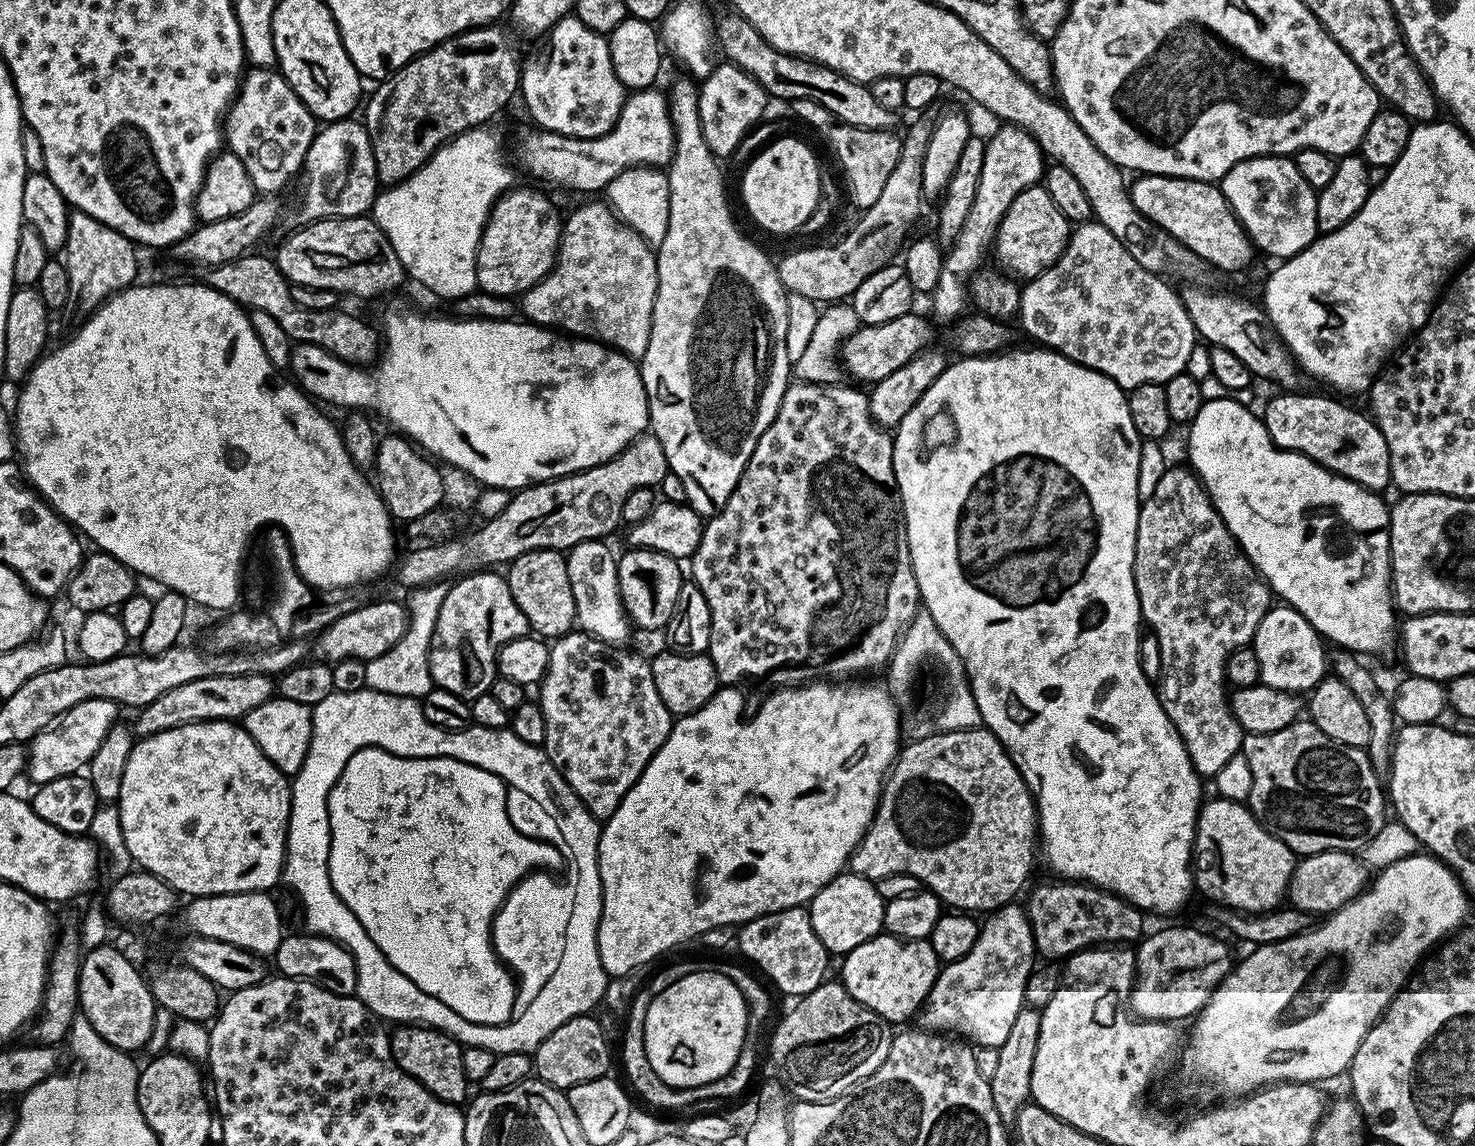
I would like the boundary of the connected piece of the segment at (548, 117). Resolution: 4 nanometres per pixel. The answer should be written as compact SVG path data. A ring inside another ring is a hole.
M569 14L559 20L537 44L540 45L528 57L523 57L520 70L519 95L522 100L524 96L524 104L532 115L531 123L546 132L583 140L598 138L609 132L624 105L626 89L622 82L618 82L618 74L614 74L607 39L601 33L590 30L590 26L586 26L586 22L579 20L575 14Z

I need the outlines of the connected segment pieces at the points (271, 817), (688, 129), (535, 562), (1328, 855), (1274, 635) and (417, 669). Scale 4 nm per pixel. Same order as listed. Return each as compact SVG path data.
M207 720L197 724L178 726L174 730L159 732L153 736L137 739L130 750L130 758L126 762L126 774L122 774L122 790L118 801L120 807L120 832L124 835L124 848L137 860L139 867L145 872L153 872L158 878L165 880L177 893L198 896L222 896L229 892L268 892L277 883L281 883L284 875L284 855L288 852L288 823L292 809L292 785L289 777L258 750L254 738L246 734L239 723L230 720Z
M692 78L676 80L672 89L667 89L666 99L668 113L672 119L672 162L667 165L668 189L670 190L670 218L666 226L666 238L655 249L658 266L658 290L654 298L654 314L650 322L650 346L646 346L646 354L639 357L640 377L648 399L648 423L651 435L662 442L662 450L666 450L666 462L669 472L682 478L682 486L686 490L686 503L702 518L711 518L726 506L730 494L734 494L734 486L738 486L740 475L750 462L750 454L754 454L754 446L758 438L774 422L778 414L778 406L784 401L784 395L793 375L793 363L787 357L786 330L789 293L785 292L780 276L776 273L776 264L752 240L747 240L740 233L738 225L732 221L732 212L728 209L728 196L724 193L724 176L720 173L717 157L713 156L710 146L706 146L706 138L700 125L700 90L697 81Z
M530 550L506 568L506 579L518 610L526 614L528 627L541 638L564 636L577 627L574 590L570 586L568 561L564 552Z
M1319 852L1305 856L1297 863L1288 883L1286 900L1291 907L1303 912L1331 914L1359 896L1369 883L1370 869L1363 859L1350 852Z
M1269 608L1262 622L1258 622L1258 630L1250 646L1254 654L1258 654L1260 683L1274 686L1274 690L1308 694L1326 675L1325 641L1320 633L1314 630L1314 626L1310 626L1310 622L1306 622L1306 618L1298 614L1296 608Z
M441 582L426 584L422 588L411 589L407 593L408 629L402 638L386 654L366 663L366 682L368 687L382 694L398 694L399 696L415 696L423 698L431 692L434 685L430 674L430 642L438 622L438 610L442 610L442 602L446 598L449 585Z

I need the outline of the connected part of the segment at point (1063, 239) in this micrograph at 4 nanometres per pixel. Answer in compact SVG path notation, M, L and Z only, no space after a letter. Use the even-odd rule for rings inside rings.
M1044 186L1022 190L1022 194L1018 194L1014 202L1010 202L1010 210L1006 210L996 231L994 252L1000 255L999 267L1016 278L1031 278L1042 274L1047 268L1054 266L1054 262L1058 262L1068 244L1069 235L1069 221L1054 204Z

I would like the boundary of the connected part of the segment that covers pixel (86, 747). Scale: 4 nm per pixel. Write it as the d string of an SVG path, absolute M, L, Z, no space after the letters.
M87 700L70 706L54 722L50 722L30 741L30 751L26 756L26 772L32 775L33 785L39 786L54 778L62 778L79 773L94 758L102 738L117 723L118 705L114 700Z

